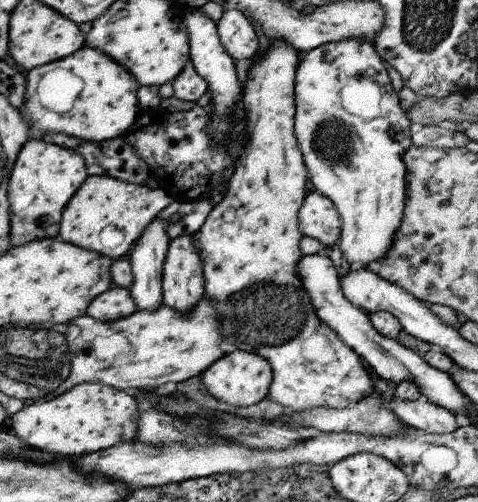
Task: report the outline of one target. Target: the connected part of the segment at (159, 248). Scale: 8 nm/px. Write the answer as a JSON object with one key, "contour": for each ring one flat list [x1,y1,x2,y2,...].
{"contour":[[155,216,155,220,143,230,141,238,135,242,135,248,129,254,129,264,133,272,133,284,131,284,131,298,137,304,139,312,153,312,163,304,163,266,167,258,171,238,167,234,167,224]]}

